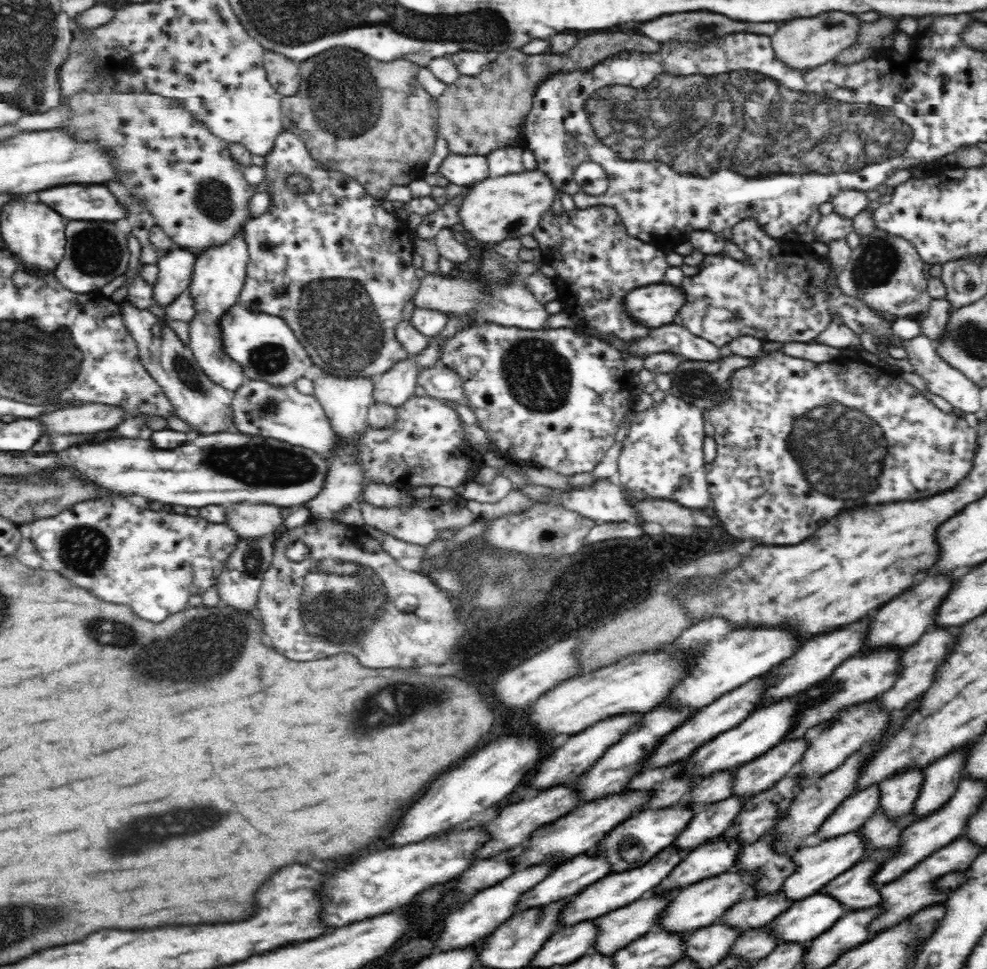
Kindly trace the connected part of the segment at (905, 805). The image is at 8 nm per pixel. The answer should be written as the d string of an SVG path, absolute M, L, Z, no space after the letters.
M906 768L879 783L882 811L890 819L901 819L906 812L913 810L925 779L924 768Z

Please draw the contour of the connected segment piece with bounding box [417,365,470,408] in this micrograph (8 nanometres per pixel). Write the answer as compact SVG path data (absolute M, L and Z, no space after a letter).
M434 365L424 369L417 376L417 384L425 388L427 396L444 402L456 402L470 408L470 403L463 392L461 378L448 367Z

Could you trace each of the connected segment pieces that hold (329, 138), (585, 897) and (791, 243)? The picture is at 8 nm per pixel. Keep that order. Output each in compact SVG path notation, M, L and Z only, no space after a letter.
M334 48L330 52L326 50L324 54L314 56L314 60L306 60L306 64L304 62L299 63L301 76L299 91L294 96L282 97L281 111L283 127L285 130L293 132L302 140L307 146L307 152L311 155L311 158L317 160L323 168L327 168L330 171L338 171L357 180L370 196L382 200L392 186L408 185L413 180L422 179L426 174L427 162L430 160L432 152L434 152L434 140L436 140L436 132L438 131L437 99L432 98L420 83L418 83L417 74L422 63L417 60L416 62L418 64L412 64L412 62L414 62L414 58L382 63L378 60L370 60L370 56L362 56L362 52L356 52L356 50L350 50L350 48Z
M672 844L655 854L640 867L626 869L617 873L612 872L612 874L602 877L602 880L588 885L588 888L584 889L582 893L570 898L567 907L558 914L558 919L561 919L562 926L569 926L584 922L584 920L598 918L620 908L626 908L630 903L641 899L654 891L655 888L658 888L676 866L683 862L683 858L688 852L688 849L678 848Z
M755 219L740 220L738 224L732 226L732 239L744 252L743 260L735 260L725 252L705 255L704 260L696 266L696 274L685 276L682 280L680 287L682 295L685 295L685 303L679 310L678 322L693 332L694 336L714 343L723 351L726 351L726 346L739 336L753 336L762 342L812 343L821 332L829 328L834 319L840 319L858 336L870 333L876 344L885 344L887 348L891 346L904 348L903 339L894 335L892 331L891 326L896 317L886 318L886 312L874 310L863 300L844 294L837 283L829 286L832 279L837 282L836 278L840 272L835 272L831 268L828 256L817 255L798 237L792 240L766 234Z

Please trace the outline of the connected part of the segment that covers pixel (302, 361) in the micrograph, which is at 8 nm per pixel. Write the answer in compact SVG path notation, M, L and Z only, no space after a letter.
M238 302L222 316L222 347L243 368L248 380L265 380L272 384L289 386L312 366L313 360L302 344L298 344L295 332L280 318L258 311L250 311Z

